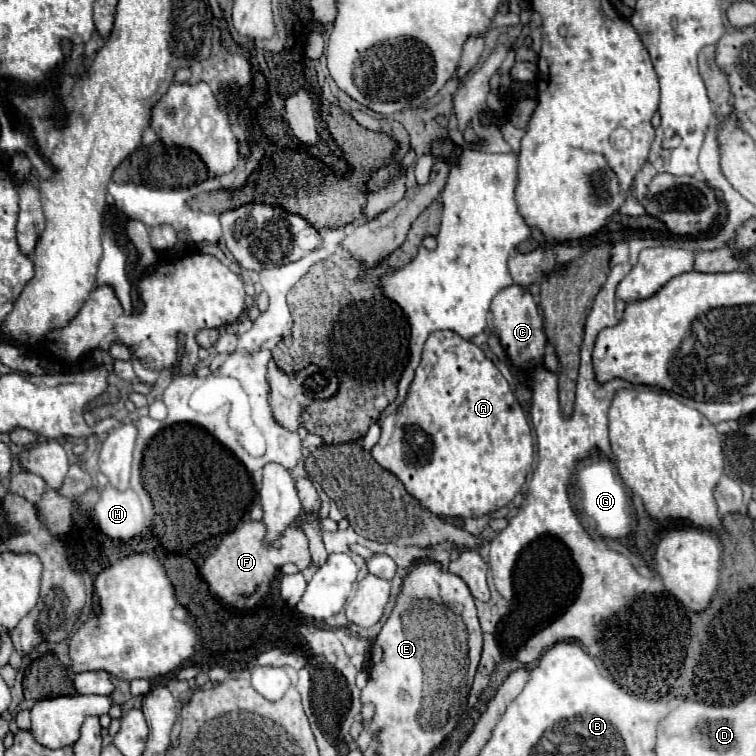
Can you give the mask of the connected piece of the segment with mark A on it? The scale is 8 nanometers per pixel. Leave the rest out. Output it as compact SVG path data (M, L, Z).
M435 331L425 343L423 359L405 403L397 413L381 421L381 437L371 455L431 513L443 517L483 517L505 507L523 487L533 465L533 437L513 389L495 363L477 345L461 339L457 333Z

